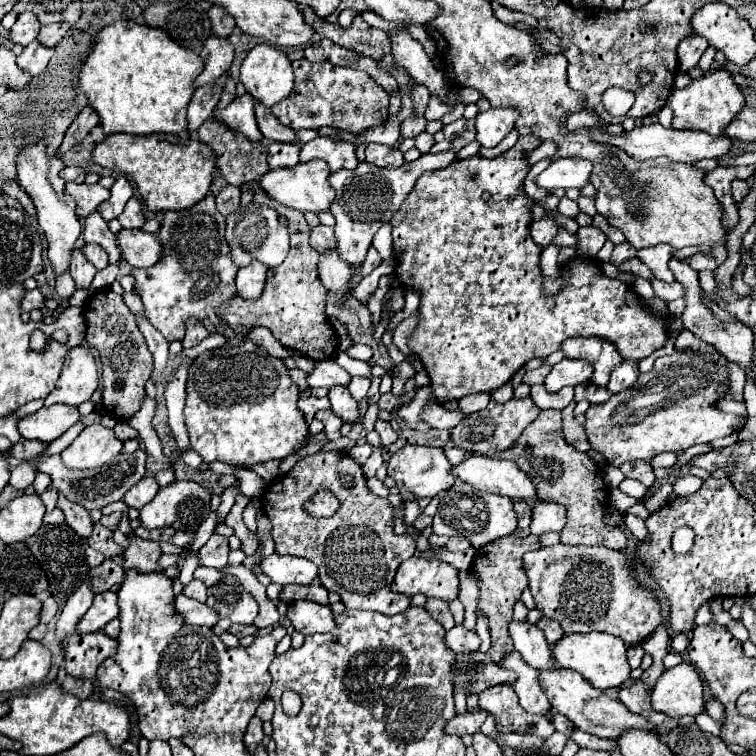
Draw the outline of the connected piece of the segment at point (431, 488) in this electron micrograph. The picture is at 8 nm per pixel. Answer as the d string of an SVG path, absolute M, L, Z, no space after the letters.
M406 445L394 453L388 461L388 475L412 491L414 497L434 497L456 481L444 449L424 445Z

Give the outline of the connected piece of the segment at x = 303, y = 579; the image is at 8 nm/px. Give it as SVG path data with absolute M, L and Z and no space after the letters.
M272 553L262 561L262 571L280 585L310 585L316 579L316 565L308 559Z

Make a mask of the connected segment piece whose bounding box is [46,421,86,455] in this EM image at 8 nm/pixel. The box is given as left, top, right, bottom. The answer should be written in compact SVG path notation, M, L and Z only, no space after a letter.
M78 421L78 423L76 423L74 427L70 427L70 429L60 437L60 439L56 439L52 445L48 445L48 451L46 451L46 453L48 453L48 455L50 455L50 453L62 453L62 451L64 451L64 449L74 441L74 437L76 437L84 427L86 427L86 425Z

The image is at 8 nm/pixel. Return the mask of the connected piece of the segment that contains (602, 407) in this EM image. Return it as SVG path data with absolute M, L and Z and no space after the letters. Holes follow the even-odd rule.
M676 349L668 357L658 357L652 371L640 373L630 389L612 395L604 403L590 405L584 425L586 435L592 449L600 451L614 467L620 467L624 461L650 461L664 451L686 451L692 445L728 437L744 427L746 415L724 413L716 407L728 393L728 367L718 369L710 355ZM640 413L648 415L640 421Z

